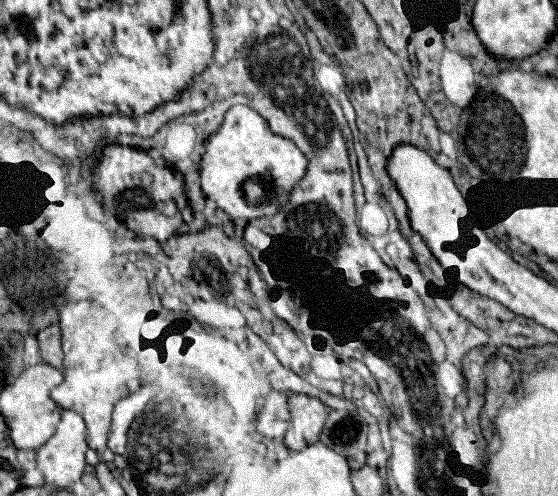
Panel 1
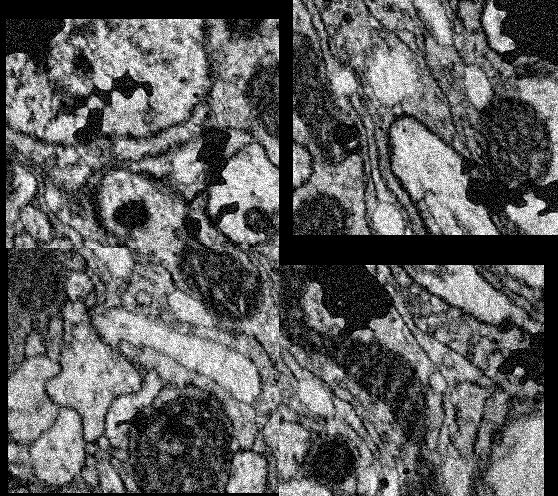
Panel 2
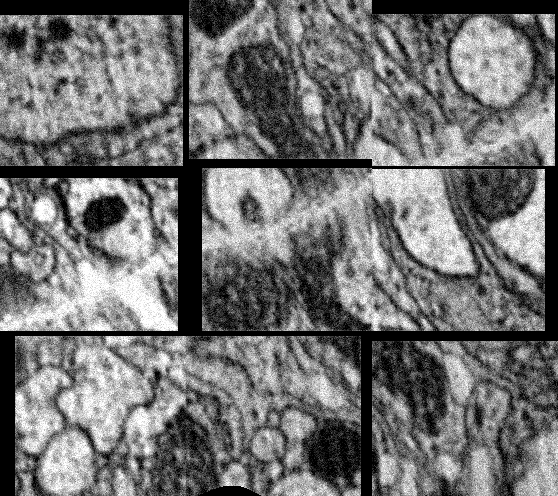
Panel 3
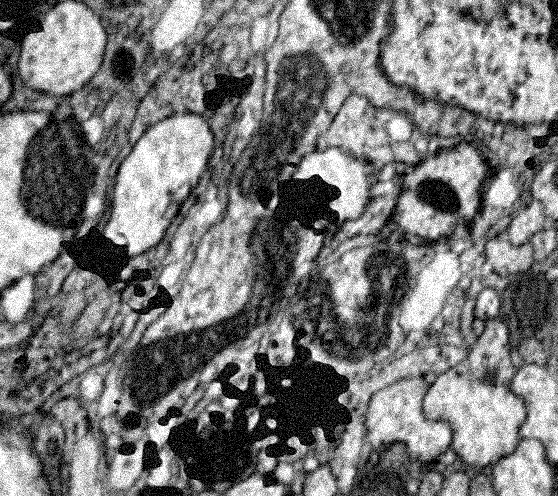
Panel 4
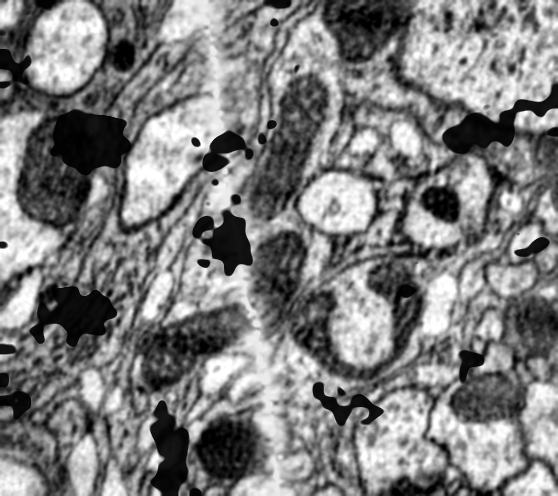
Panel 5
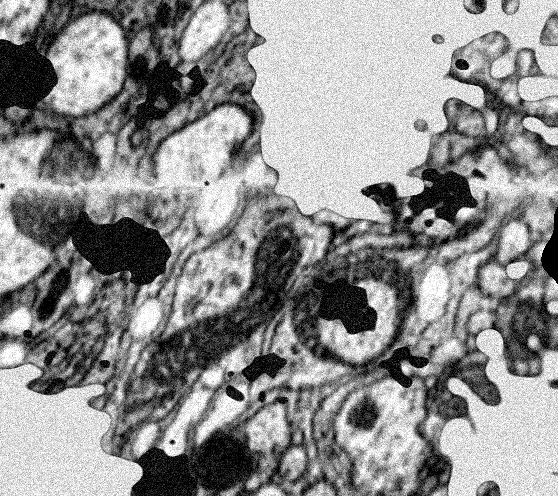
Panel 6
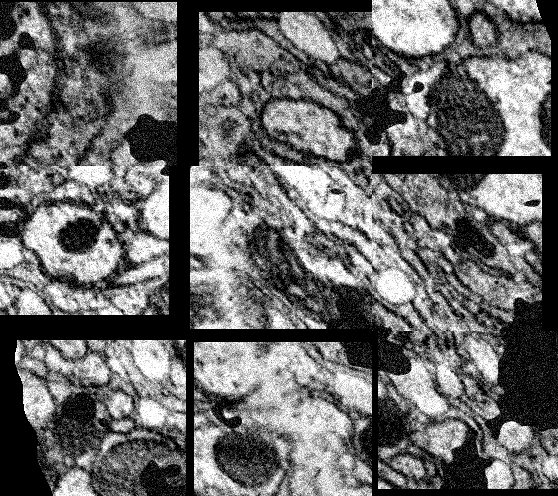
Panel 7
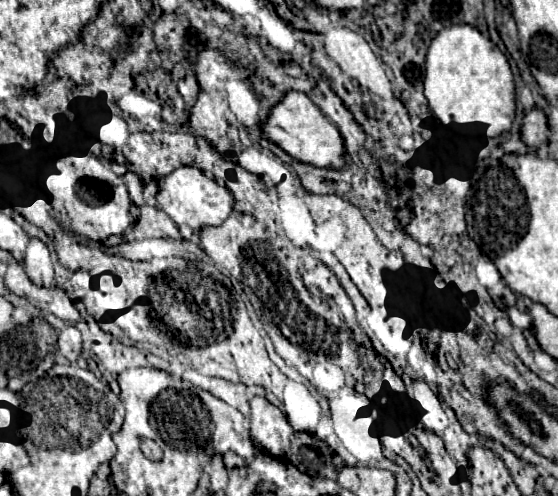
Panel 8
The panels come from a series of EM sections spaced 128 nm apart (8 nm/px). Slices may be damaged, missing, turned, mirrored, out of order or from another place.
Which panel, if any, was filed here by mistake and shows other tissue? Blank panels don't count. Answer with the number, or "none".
none

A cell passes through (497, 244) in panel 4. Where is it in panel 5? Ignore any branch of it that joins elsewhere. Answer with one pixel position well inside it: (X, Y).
(504, 281)

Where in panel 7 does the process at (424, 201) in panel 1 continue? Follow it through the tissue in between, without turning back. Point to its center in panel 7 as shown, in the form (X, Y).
(311, 128)

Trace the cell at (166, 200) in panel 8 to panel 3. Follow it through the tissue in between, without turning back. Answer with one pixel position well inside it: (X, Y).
(244, 186)

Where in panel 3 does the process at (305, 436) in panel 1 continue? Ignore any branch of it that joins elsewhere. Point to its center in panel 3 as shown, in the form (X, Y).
(298, 427)

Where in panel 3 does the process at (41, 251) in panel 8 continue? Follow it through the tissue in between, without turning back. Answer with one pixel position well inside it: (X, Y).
(11, 228)

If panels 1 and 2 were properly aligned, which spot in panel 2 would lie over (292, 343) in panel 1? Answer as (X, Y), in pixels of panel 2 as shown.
(284, 367)

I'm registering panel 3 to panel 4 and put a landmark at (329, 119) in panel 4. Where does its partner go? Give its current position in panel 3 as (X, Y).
(222, 116)

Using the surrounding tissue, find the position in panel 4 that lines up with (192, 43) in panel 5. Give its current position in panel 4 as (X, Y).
(192, 55)

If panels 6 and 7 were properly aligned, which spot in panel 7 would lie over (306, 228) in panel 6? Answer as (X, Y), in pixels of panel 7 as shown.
(235, 229)

